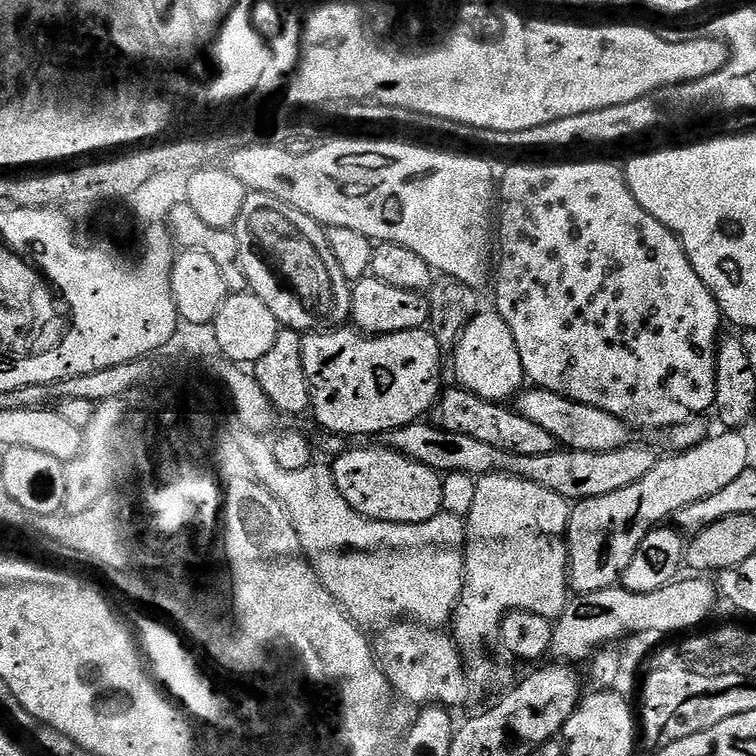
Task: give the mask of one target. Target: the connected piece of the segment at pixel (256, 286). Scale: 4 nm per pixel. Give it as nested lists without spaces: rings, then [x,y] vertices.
[[[249,192],[242,202],[242,214],[238,214],[234,231],[238,240],[240,265],[246,274],[249,289],[262,302],[266,302],[270,314],[285,329],[301,334],[323,332],[349,323],[352,315],[352,284],[342,274],[342,266],[330,251],[325,225],[298,210],[281,204],[272,196],[261,192]]]

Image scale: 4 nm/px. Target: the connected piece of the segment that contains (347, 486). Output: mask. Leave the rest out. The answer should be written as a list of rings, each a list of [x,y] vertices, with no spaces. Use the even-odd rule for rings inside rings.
[[[383,446],[351,448],[339,453],[333,459],[336,461],[331,461],[330,467],[342,498],[346,498],[346,502],[359,516],[391,524],[417,524],[418,522],[426,522],[441,512],[442,486],[444,485],[441,473],[435,472],[430,466],[422,466],[422,462],[414,462],[392,448]]]

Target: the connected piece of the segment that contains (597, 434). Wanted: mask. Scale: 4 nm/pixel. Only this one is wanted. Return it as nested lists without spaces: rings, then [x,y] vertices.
[[[529,387],[518,396],[518,410],[530,422],[542,426],[556,440],[557,445],[573,452],[605,452],[618,450],[633,443],[633,429],[624,420],[614,418],[614,414],[606,414],[606,410],[598,410],[589,404],[574,402],[567,396],[559,396],[545,388]]]

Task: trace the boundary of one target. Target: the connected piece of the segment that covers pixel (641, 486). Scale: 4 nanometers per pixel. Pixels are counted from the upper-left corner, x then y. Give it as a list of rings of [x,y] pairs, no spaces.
[[[720,430],[717,436],[709,435],[690,450],[657,459],[654,470],[646,478],[638,478],[634,486],[579,501],[568,517],[566,537],[571,591],[579,594],[619,585],[630,558],[634,558],[634,550],[642,546],[646,534],[671,521],[678,510],[718,494],[738,474],[749,471],[748,440],[744,434],[740,430]]]

